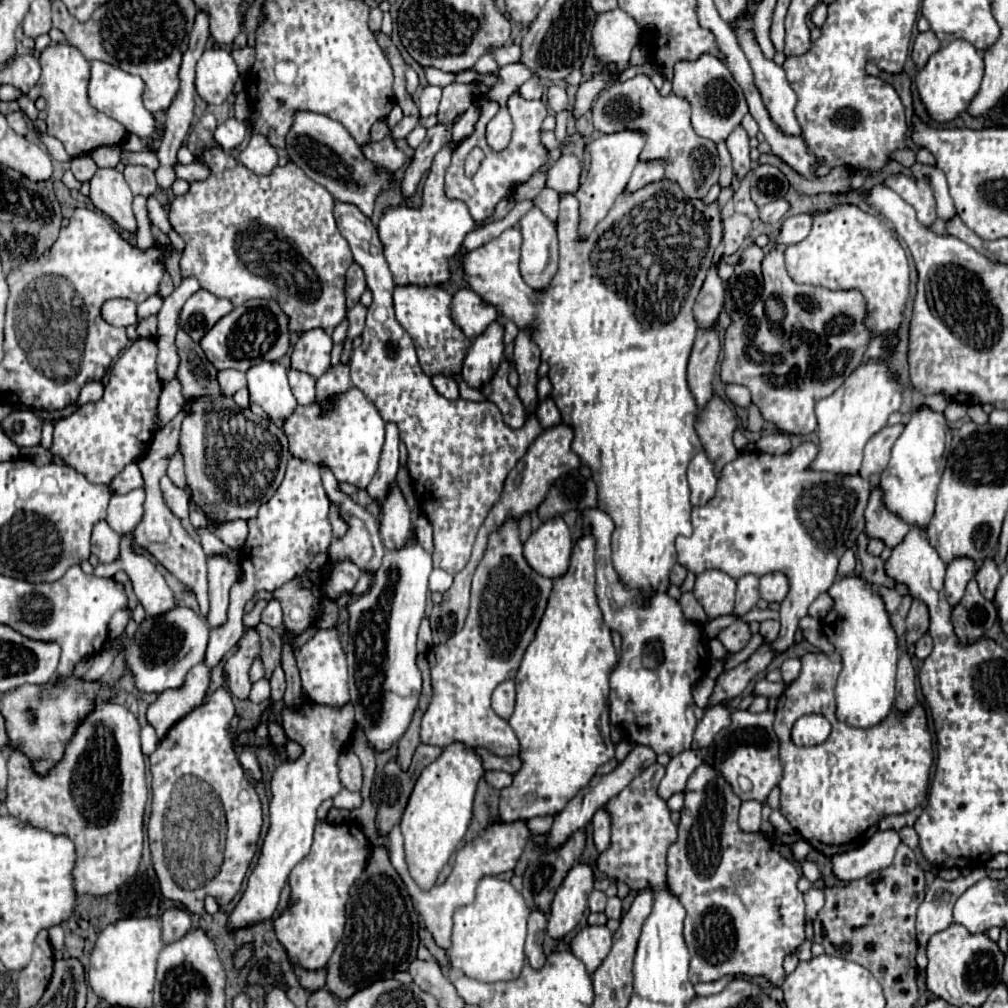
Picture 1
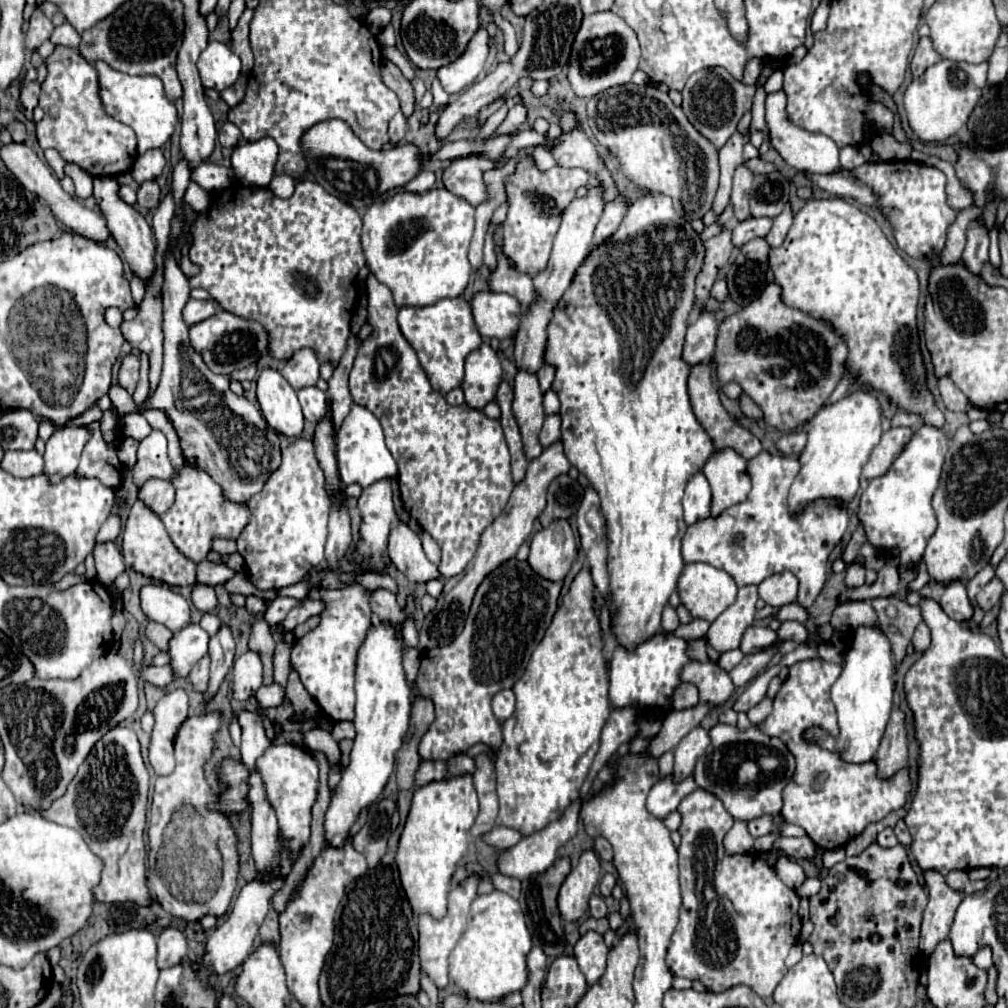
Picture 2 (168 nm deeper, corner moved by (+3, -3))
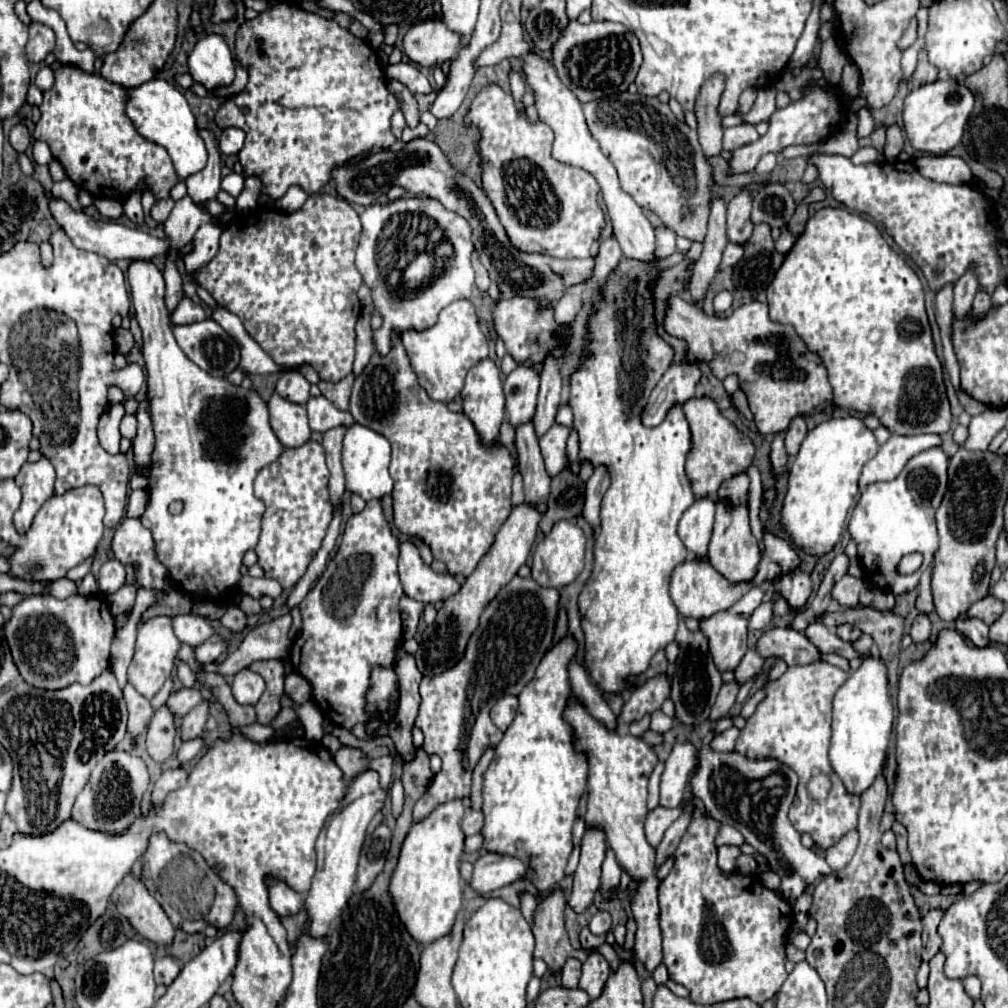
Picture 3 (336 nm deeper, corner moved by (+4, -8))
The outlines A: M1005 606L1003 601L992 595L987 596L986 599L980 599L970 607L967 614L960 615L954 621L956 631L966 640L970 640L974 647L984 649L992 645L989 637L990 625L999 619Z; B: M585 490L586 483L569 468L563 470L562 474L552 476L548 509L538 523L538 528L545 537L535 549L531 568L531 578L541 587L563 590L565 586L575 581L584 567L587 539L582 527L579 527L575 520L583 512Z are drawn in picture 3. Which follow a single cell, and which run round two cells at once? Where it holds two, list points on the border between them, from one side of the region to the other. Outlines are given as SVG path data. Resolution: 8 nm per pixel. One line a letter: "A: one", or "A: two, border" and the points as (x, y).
A: two, border (966, 614), (968, 617), (979, 618), (989, 626)
B: two, border (574, 521), (569, 519), (557, 521), (550, 528), (546, 536)

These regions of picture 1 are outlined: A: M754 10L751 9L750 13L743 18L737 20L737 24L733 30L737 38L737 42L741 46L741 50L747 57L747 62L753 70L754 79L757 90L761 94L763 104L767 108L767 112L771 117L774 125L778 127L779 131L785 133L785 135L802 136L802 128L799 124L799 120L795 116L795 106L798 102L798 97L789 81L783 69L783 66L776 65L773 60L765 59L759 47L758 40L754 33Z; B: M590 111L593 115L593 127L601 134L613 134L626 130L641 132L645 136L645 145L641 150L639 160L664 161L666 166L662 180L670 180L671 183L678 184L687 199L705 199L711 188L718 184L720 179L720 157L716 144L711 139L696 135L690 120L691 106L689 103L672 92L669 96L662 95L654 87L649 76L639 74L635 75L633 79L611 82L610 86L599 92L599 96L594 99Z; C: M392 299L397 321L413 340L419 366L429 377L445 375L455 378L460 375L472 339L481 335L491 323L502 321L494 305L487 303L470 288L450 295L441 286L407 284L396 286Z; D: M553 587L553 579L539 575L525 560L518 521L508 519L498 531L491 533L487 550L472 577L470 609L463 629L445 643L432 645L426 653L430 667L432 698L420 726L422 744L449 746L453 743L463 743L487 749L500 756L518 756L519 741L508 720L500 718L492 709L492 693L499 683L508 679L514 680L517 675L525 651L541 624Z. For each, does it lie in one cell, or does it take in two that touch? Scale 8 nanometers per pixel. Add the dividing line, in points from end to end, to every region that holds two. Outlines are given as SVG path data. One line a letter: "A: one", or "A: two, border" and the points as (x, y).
A: one
B: one
C: two, border (452, 295), (449, 305), (451, 317), (471, 339)
D: one

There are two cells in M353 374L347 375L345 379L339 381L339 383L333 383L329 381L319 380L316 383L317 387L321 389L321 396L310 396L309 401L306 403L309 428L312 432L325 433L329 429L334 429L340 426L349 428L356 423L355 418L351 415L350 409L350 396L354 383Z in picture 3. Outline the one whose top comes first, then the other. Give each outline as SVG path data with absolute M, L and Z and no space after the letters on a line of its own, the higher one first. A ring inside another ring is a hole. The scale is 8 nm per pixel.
M349 374L345 379L339 381L339 383L319 380L316 385L321 389L323 397L329 399L339 409L346 411L350 409L350 396L354 379L356 379L354 375Z
M310 396L306 403L309 428L312 432L325 433L329 429L340 426L349 428L356 423L349 410L343 411L331 403L329 399L319 396Z

